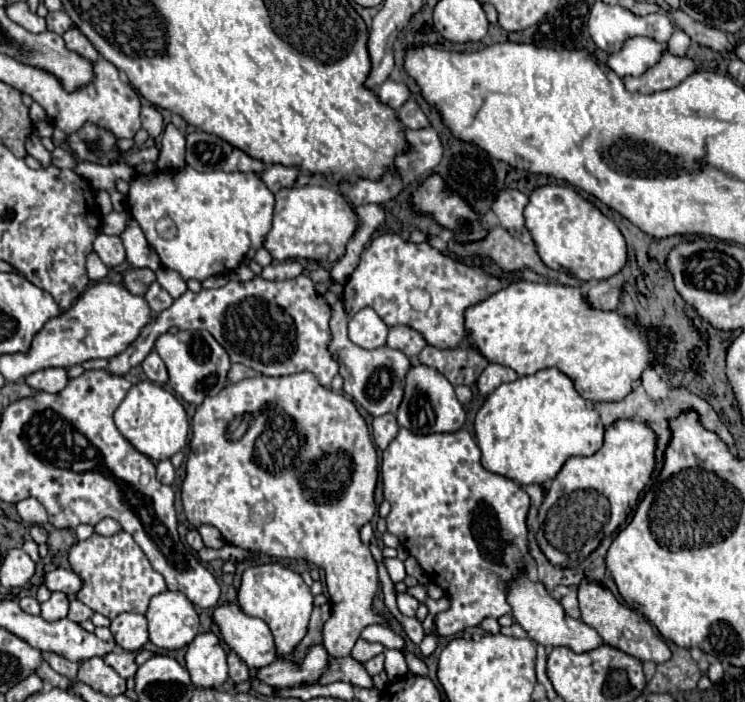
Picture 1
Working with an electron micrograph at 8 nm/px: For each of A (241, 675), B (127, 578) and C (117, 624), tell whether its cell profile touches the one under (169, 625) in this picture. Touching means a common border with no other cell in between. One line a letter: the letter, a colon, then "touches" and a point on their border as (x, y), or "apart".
A: apart
B: touches (151, 598)
C: touches (146, 626)

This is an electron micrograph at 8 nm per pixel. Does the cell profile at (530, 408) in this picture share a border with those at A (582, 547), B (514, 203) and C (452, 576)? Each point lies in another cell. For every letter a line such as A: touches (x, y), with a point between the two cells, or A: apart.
A: touches (581, 456)
B: apart
C: touches (492, 471)

